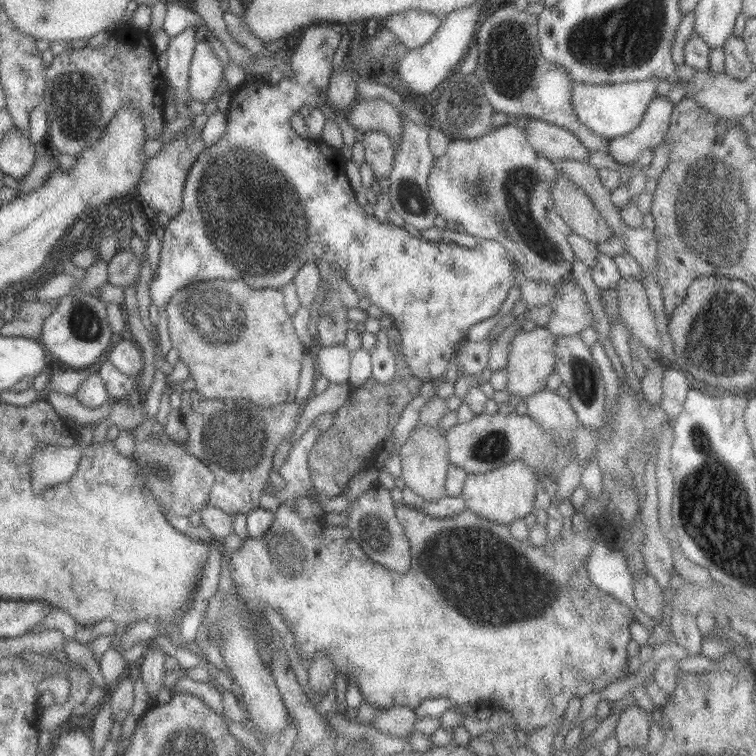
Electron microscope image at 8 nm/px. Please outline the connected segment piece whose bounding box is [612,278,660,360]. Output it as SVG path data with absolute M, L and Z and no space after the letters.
M619 278L612 289L617 296L620 322L624 324L631 338L648 348L651 355L659 360L660 336L651 307L648 305L644 286L638 279Z

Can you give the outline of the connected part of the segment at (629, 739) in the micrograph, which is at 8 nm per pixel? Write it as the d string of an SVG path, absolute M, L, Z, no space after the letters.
M627 706L622 711L614 728L613 735L620 748L633 750L647 744L647 730L654 722L654 716L640 708Z

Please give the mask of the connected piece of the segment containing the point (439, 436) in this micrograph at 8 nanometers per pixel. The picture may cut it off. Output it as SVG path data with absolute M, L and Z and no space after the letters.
M417 423L408 434L405 444L399 448L401 476L404 488L417 494L424 502L437 501L445 496L444 484L446 470L450 466L447 460L447 441L445 430L441 426L426 427Z

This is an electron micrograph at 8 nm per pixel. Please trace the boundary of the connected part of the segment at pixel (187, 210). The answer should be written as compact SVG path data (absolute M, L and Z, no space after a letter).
M337 24L306 27L303 36L301 36L301 42L294 46L295 50L291 54L291 74L288 77L279 79L277 84L273 86L264 81L262 82L261 79L249 80L248 82L245 82L244 79L239 79L232 84L228 100L229 106L227 106L227 112L225 112L225 117L227 117L225 130L223 130L215 144L205 147L196 156L191 168L187 171L187 176L185 176L180 211L173 218L170 218L167 226L163 228L157 268L149 282L150 304L155 305L157 308L163 307L168 303L171 296L184 286L189 286L196 282L205 282L206 280L239 279L254 289L280 289L288 282L292 282L292 278L301 265L306 263L315 264L317 261L325 262L333 270L338 270L342 274L342 277L356 292L358 298L366 298L369 304L377 306L381 312L386 313L393 320L392 327L397 330L401 359L406 364L408 372L423 383L444 375L447 362L453 355L452 348L455 346L455 342L459 342L459 340L464 338L467 329L472 324L477 324L477 322L493 316L499 310L505 300L505 296L507 296L507 290L513 286L513 278L515 278L513 267L515 262L505 252L505 248L494 240L476 239L476 244L470 249L447 242L429 242L412 231L406 231L406 227L394 226L389 222L382 223L372 215L367 215L363 211L363 207L355 201L354 191L350 189L349 181L347 181L345 176L344 164L347 157L345 155L342 156L340 168L333 170L331 162L333 162L333 156L337 160L337 152L327 151L327 154L325 154L325 150L323 150L319 141L301 139L292 131L289 120L294 114L297 114L300 108L321 108L323 103L327 103L326 88L331 76L333 54L340 42L340 33L341 28Z

